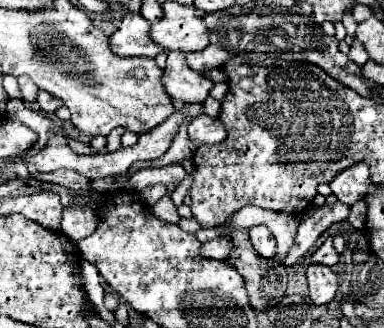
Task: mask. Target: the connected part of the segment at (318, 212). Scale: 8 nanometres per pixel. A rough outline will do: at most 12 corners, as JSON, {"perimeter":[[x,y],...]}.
{"perimeter":[[349,205],[309,207],[285,265],[295,265],[319,235],[347,219]]}

